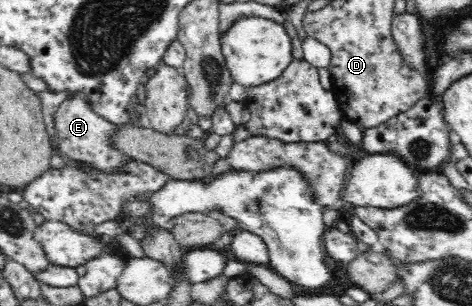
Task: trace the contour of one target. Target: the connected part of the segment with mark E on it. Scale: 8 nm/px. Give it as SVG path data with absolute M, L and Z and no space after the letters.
M70 92L70 96L56 108L53 122L57 132L58 148L73 161L90 166L94 171L102 174L116 174L116 172L124 170L124 166L135 161L134 158L126 155L114 145L114 138L118 134L118 125L94 111L94 107L90 105L89 96L85 92Z

